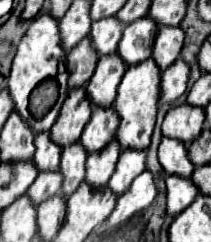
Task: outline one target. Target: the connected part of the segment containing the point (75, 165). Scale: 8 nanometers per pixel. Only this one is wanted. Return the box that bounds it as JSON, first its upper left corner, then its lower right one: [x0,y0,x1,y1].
[60,142,86,198]

